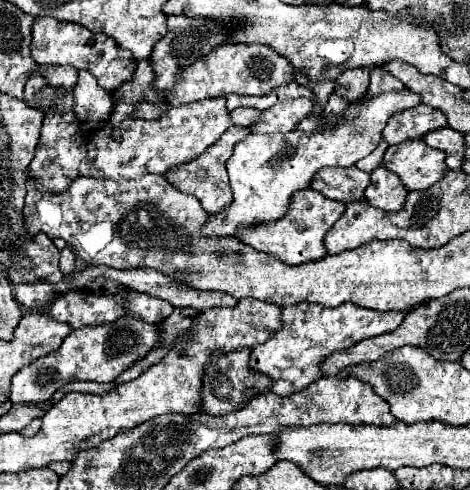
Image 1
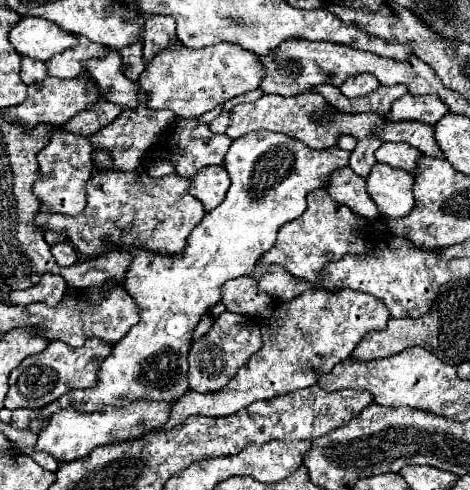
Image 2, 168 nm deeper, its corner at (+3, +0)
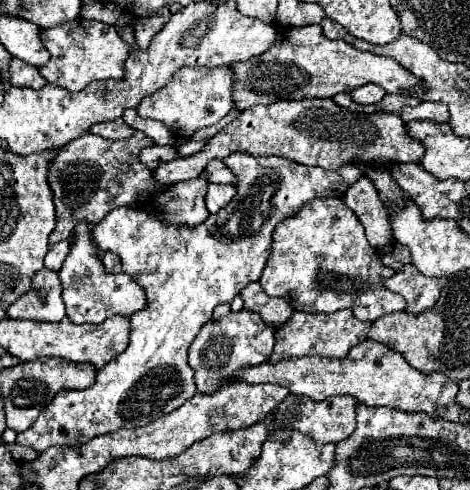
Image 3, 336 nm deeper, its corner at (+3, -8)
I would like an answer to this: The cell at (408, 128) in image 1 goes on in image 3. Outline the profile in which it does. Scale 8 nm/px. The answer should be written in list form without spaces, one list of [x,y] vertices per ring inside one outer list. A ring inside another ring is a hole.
[[[420,102],[418,106],[406,106],[400,110],[404,122],[408,120],[430,120],[430,122],[448,122],[448,108],[440,102]]]

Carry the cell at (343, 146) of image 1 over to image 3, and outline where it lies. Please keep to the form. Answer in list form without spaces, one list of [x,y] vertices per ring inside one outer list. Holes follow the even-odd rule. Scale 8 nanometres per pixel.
[[[236,152],[224,160],[228,168],[238,176],[236,196],[232,202],[216,214],[210,214],[206,222],[188,228],[166,224],[146,210],[138,208],[114,208],[104,216],[102,222],[92,230],[92,238],[102,252],[114,252],[122,258],[122,268],[128,276],[132,276],[146,292],[146,308],[136,312],[130,318],[130,344],[128,348],[110,360],[96,374],[96,382],[86,390],[62,390],[58,392],[40,412],[36,422],[18,434],[16,442],[28,446],[36,452],[46,450],[50,446],[72,446],[74,442],[88,442],[100,434],[116,432],[120,428],[138,428],[154,422],[156,418],[180,408],[186,400],[190,400],[198,390],[194,384],[194,370],[188,364],[188,348],[200,328],[212,318],[212,310],[222,302],[232,302],[240,290],[256,282],[262,276],[264,264],[268,260],[272,232],[278,222],[296,214],[308,200],[314,198],[342,198],[348,186],[352,186],[364,172],[356,164],[344,164],[338,172],[328,172],[324,168],[304,168],[302,164],[294,164],[292,160],[278,156],[246,156]]]

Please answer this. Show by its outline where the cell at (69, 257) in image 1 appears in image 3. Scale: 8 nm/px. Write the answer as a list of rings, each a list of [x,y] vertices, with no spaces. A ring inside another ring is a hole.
[[[62,240],[58,244],[54,244],[48,254],[44,256],[44,266],[50,268],[50,270],[60,270],[64,258],[68,256],[68,250],[70,250],[70,242],[68,240]]]

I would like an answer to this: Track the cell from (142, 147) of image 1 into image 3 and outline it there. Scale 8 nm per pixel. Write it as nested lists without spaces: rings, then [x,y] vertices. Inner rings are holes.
[[[212,160],[212,164],[208,164],[204,172],[208,174],[210,182],[216,182],[216,184],[234,184],[234,186],[238,184],[238,180],[232,174],[232,170],[226,168],[224,162],[220,162],[220,160]]]

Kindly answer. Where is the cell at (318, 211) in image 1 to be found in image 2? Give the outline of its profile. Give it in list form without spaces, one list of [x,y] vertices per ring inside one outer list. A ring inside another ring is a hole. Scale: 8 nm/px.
[[[320,188],[320,190],[308,194],[306,212],[300,218],[284,224],[280,228],[274,248],[268,250],[260,258],[260,262],[264,262],[264,264],[280,264],[292,276],[314,282],[320,268],[326,262],[340,260],[344,254],[352,254],[352,252],[362,254],[364,248],[366,248],[366,240],[356,230],[356,214],[350,208],[334,202],[330,198],[330,194],[324,188]]]

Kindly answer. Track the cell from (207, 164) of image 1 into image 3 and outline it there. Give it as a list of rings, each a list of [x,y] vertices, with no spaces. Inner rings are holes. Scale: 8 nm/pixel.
[[[210,184],[206,194],[206,206],[210,214],[216,214],[220,208],[224,208],[236,194],[236,188],[230,184]]]

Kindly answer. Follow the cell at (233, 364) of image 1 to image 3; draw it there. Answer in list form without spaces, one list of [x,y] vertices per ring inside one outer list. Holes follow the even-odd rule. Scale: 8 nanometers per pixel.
[[[240,310],[240,312],[230,312],[228,316],[220,320],[210,320],[202,326],[198,336],[194,338],[190,346],[190,356],[188,362],[194,370],[194,380],[200,392],[212,394],[216,392],[228,378],[232,378],[240,368],[248,364],[262,364],[272,356],[276,338],[274,338],[274,328],[266,326],[260,318],[260,314]]]

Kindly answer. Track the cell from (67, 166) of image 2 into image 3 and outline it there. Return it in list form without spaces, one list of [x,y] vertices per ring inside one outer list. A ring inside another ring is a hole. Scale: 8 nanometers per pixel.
[[[80,222],[76,226],[74,238],[76,240],[70,248],[70,254],[66,256],[62,268],[58,270],[60,280],[62,280],[62,288],[64,288],[62,298],[66,304],[66,316],[74,324],[86,324],[86,322],[102,324],[104,320],[108,320],[112,316],[130,318],[136,312],[140,312],[140,308],[144,308],[144,304],[146,304],[144,290],[140,288],[140,284],[136,284],[126,274],[108,274],[104,270],[100,252],[90,240],[86,222]]]

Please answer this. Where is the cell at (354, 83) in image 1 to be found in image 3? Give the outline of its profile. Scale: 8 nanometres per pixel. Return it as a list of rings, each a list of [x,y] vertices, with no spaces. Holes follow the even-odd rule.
[[[364,84],[356,90],[352,90],[352,100],[358,104],[378,104],[384,96],[386,96],[384,88],[376,86],[376,84]]]

